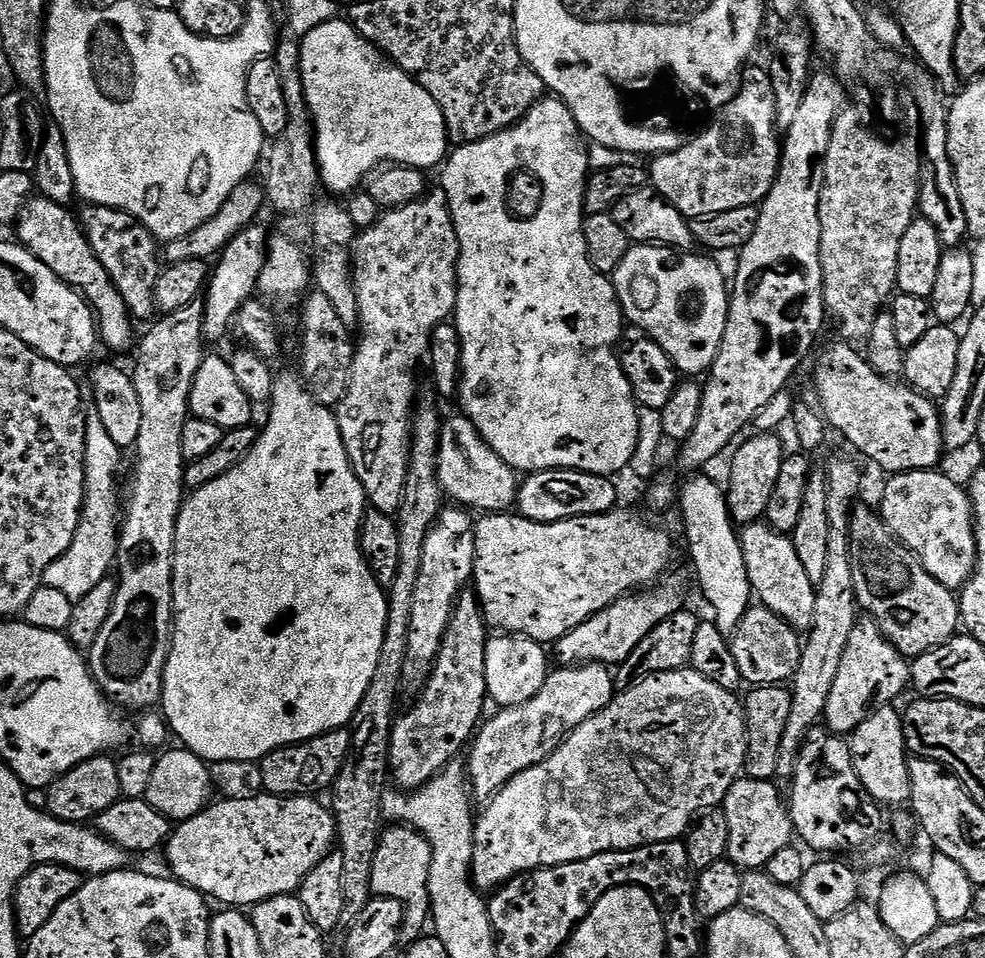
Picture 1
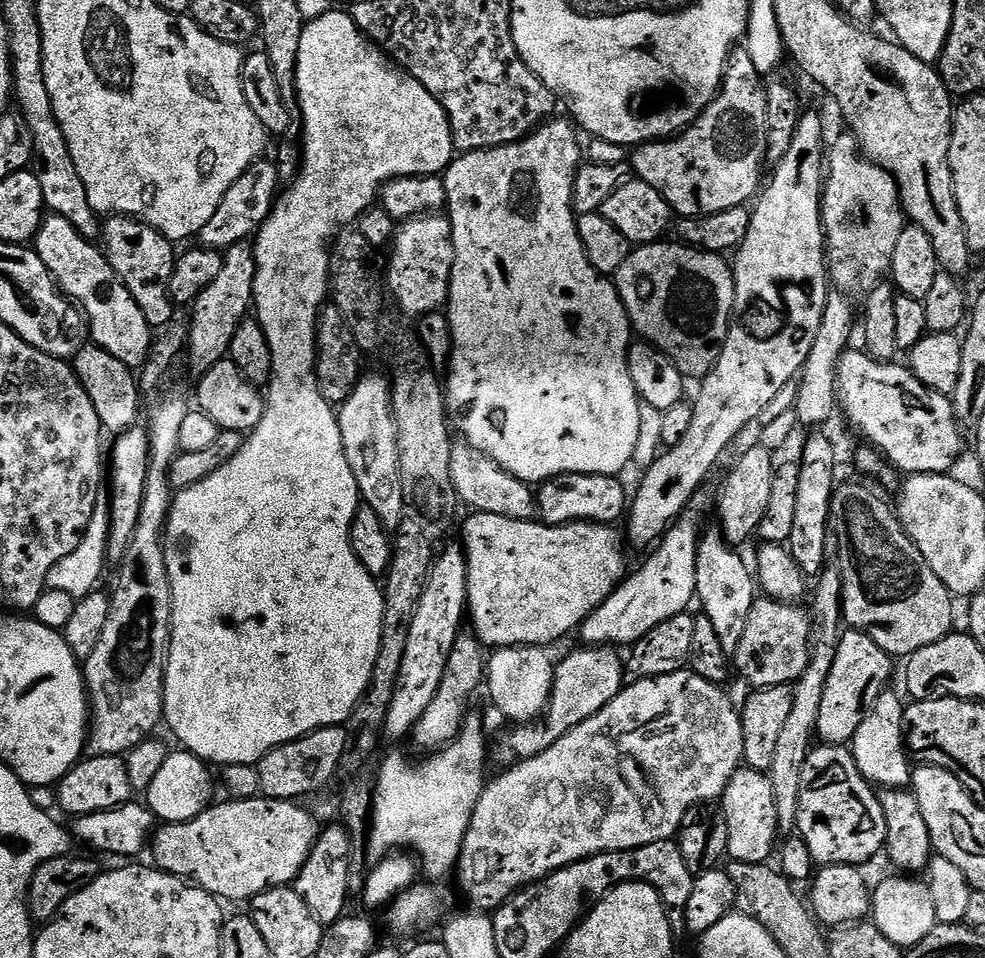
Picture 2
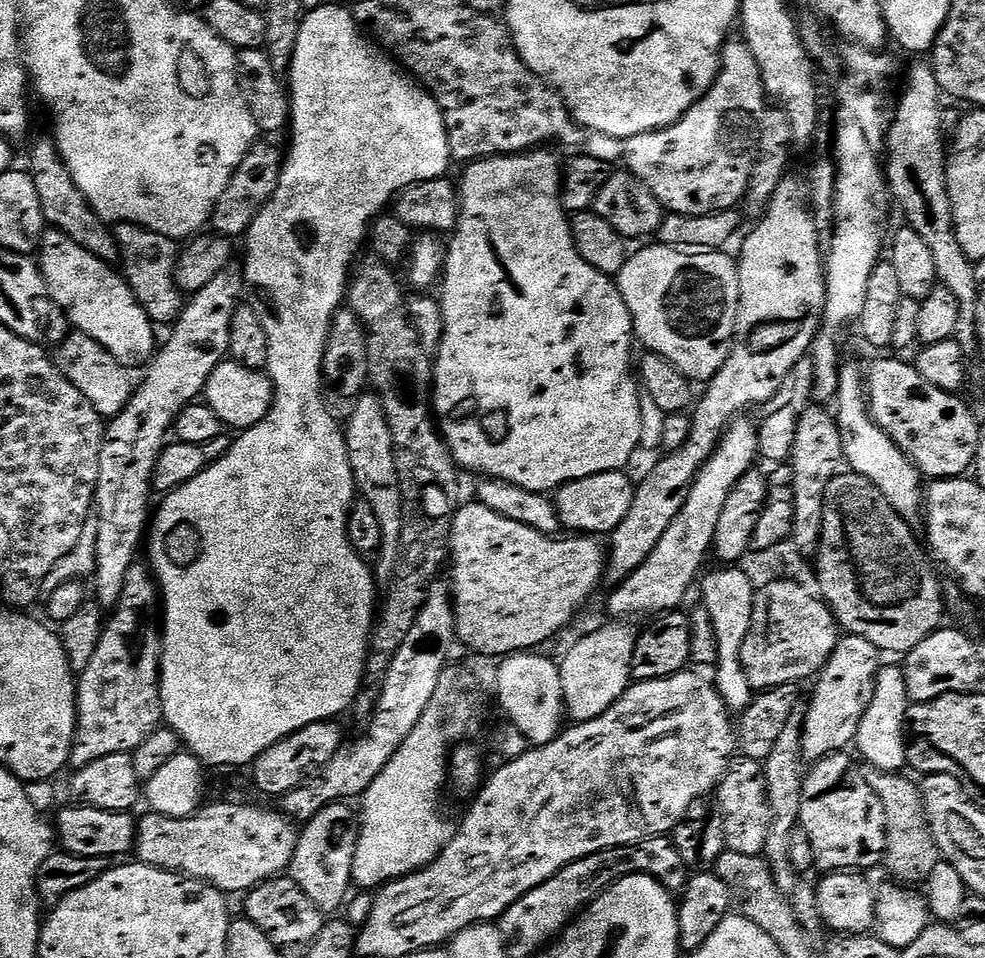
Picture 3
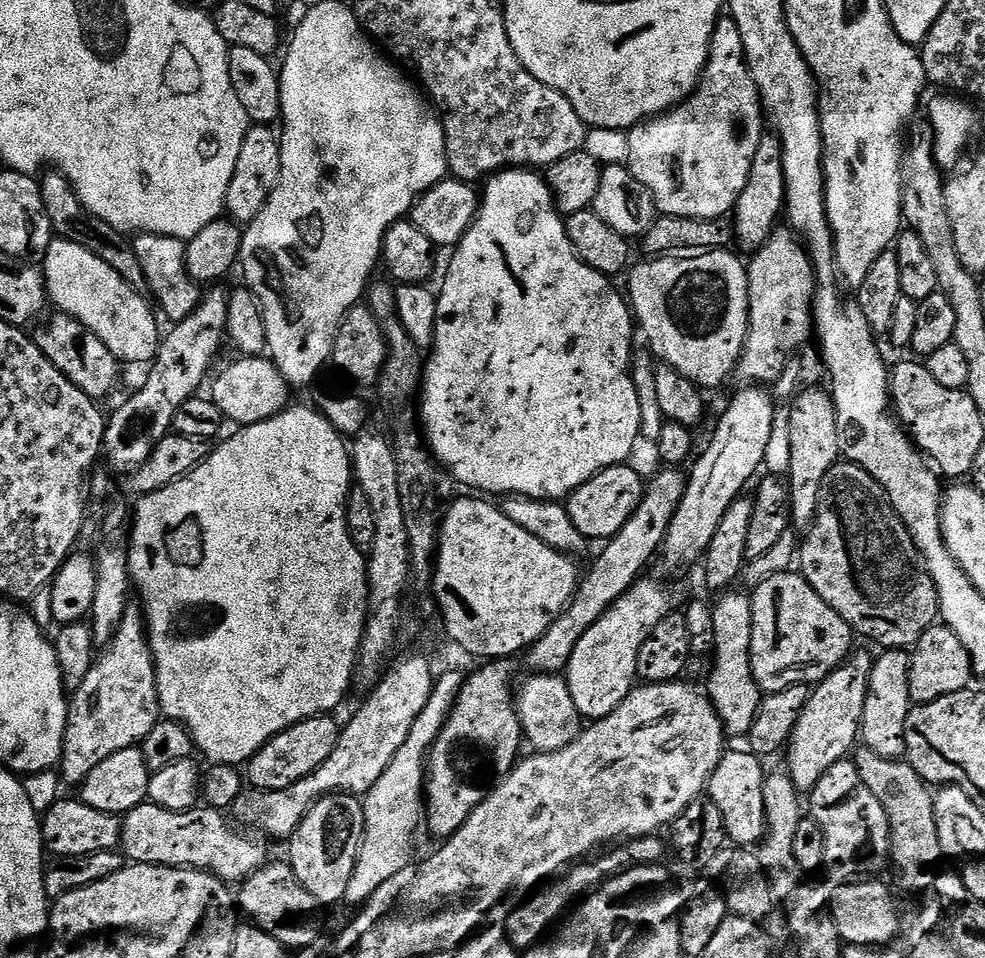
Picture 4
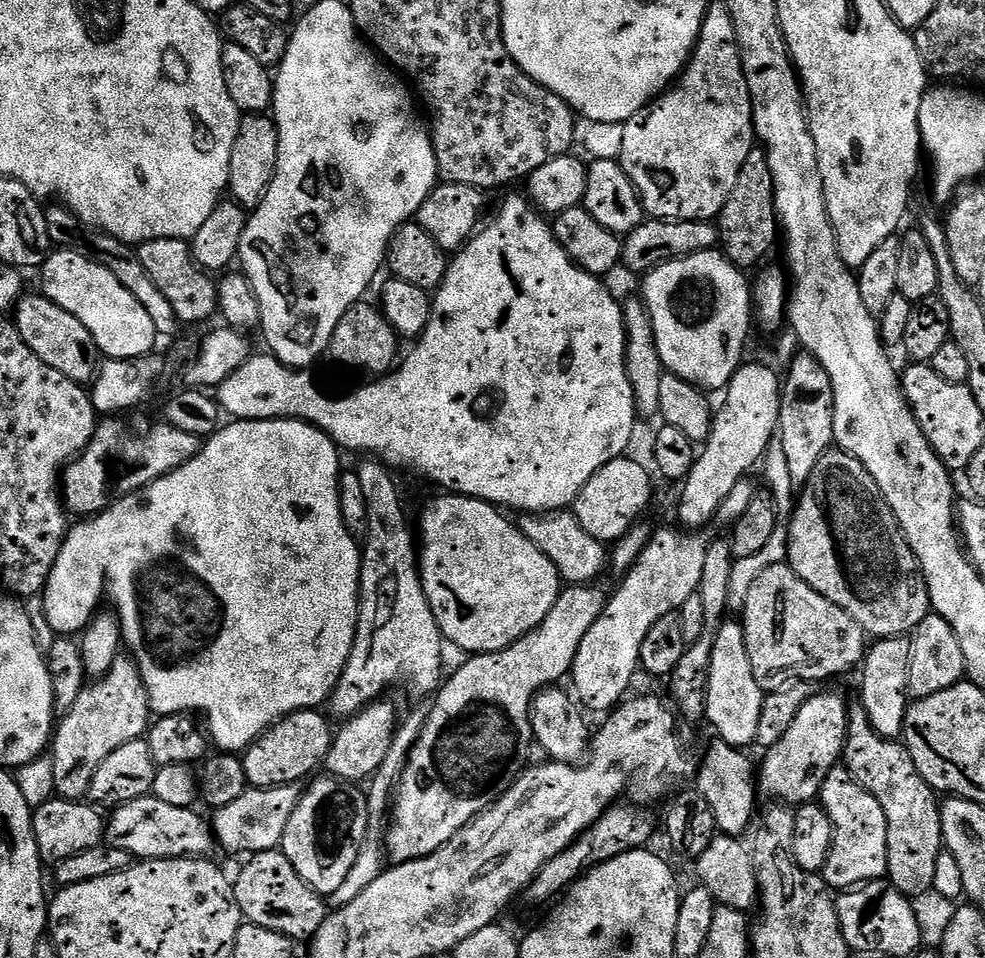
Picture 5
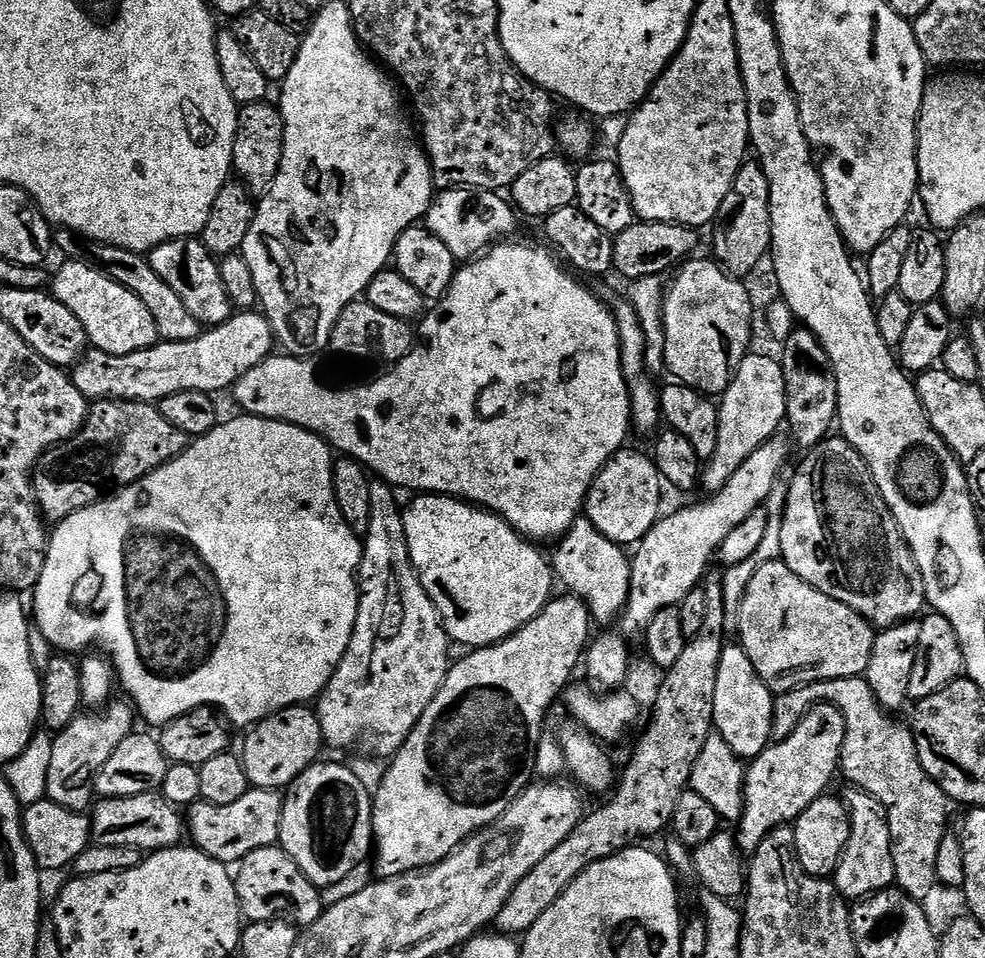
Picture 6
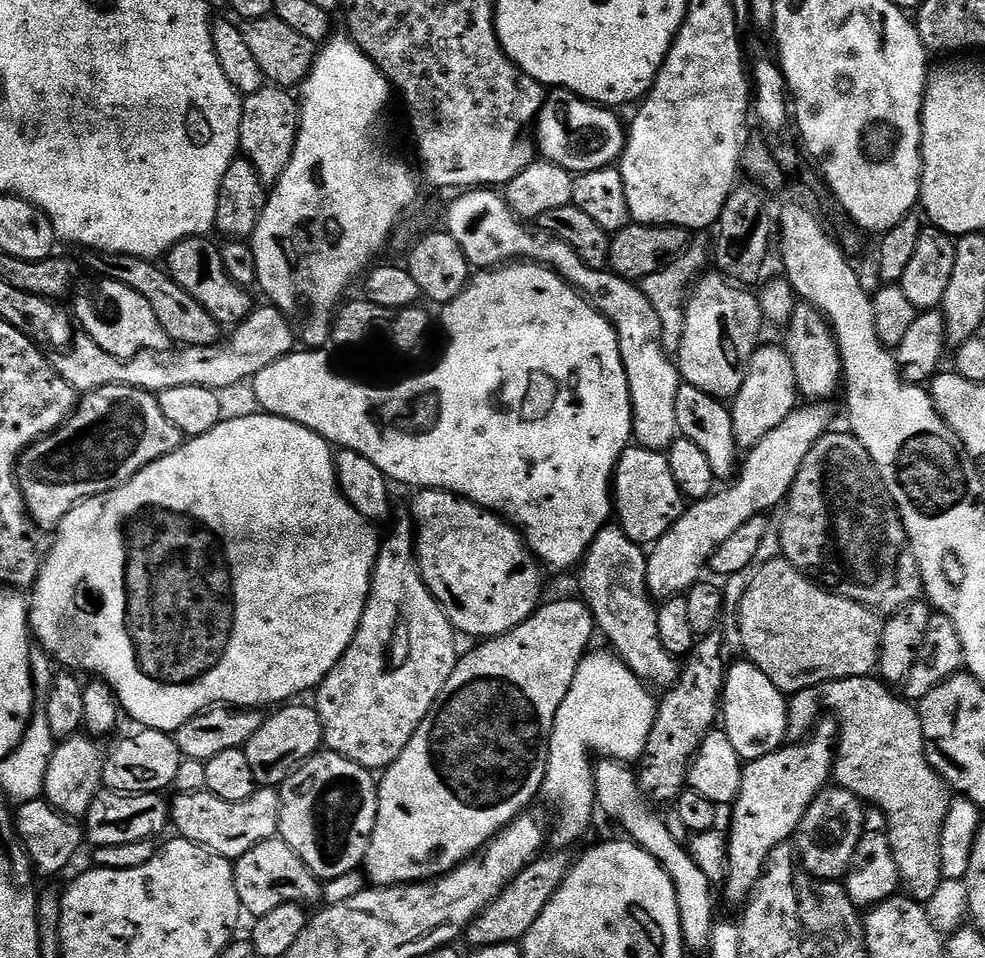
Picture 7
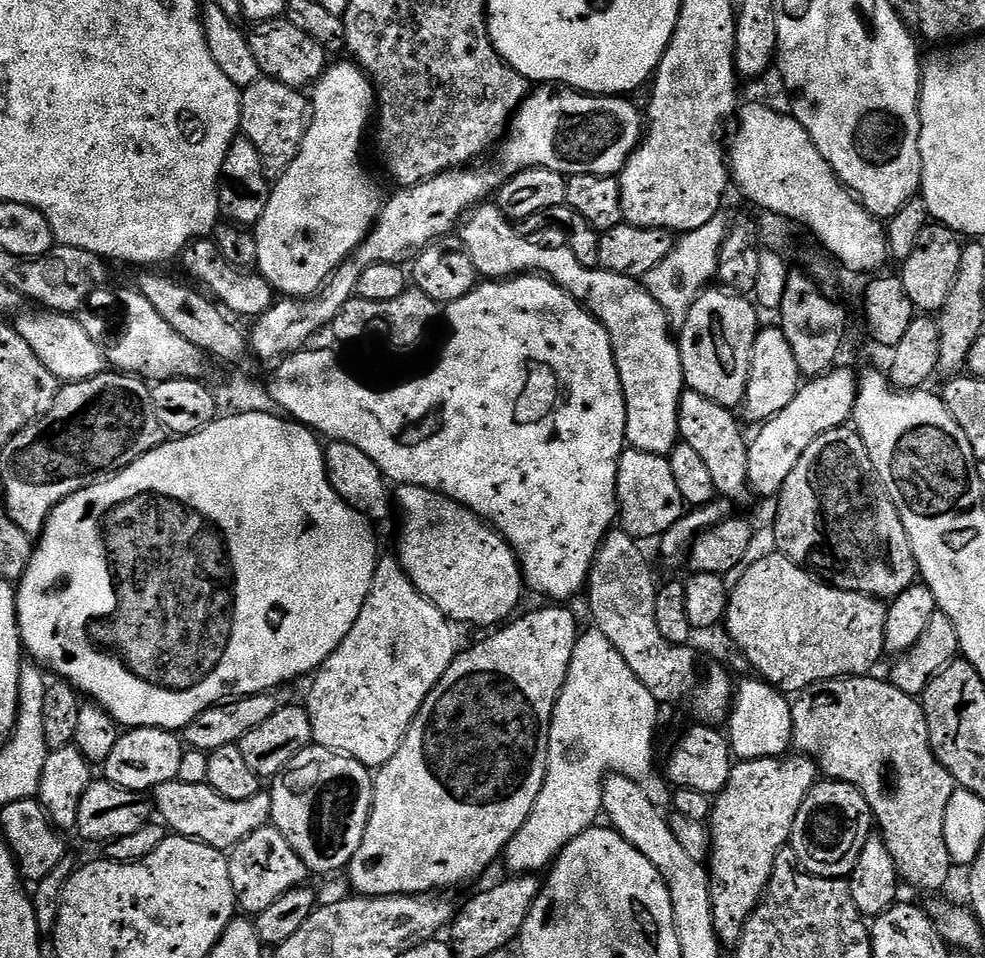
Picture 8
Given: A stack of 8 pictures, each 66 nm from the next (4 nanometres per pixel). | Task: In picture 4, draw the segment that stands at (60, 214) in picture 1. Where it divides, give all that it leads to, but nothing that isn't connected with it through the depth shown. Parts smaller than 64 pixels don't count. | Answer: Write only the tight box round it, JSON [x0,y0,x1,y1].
[42,239,162,366]

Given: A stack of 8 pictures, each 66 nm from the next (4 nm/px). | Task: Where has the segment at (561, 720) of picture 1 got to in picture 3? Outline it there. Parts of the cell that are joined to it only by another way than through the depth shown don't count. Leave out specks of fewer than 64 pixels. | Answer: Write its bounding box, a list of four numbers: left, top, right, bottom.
[559,622,637,724]

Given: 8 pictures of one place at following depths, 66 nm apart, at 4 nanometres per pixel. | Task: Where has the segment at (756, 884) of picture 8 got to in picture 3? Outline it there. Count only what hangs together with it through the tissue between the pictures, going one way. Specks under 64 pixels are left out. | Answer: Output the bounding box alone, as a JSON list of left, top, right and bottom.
[802,635,882,762]

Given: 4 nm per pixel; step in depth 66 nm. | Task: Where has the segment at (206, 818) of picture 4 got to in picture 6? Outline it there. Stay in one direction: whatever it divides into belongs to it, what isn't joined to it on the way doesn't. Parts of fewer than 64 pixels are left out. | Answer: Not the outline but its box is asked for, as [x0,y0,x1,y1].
[90,792,186,854]

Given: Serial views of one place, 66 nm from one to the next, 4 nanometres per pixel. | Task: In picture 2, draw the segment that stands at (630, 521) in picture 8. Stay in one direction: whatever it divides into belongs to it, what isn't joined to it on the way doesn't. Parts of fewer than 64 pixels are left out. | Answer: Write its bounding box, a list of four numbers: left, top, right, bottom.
[535,474,630,524]

